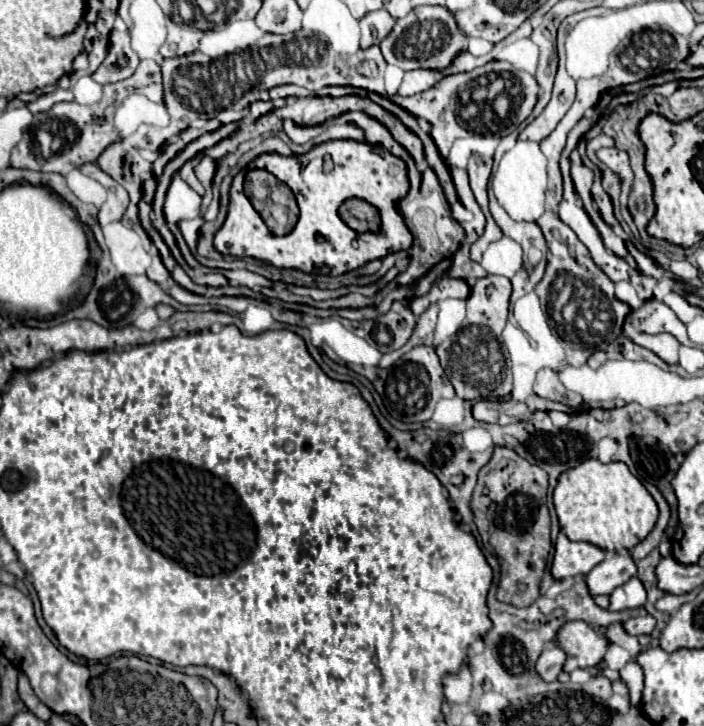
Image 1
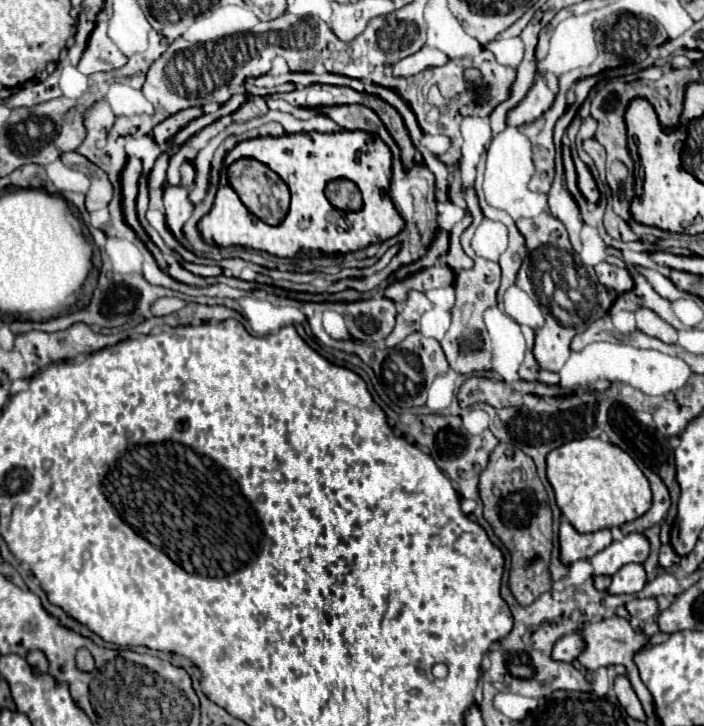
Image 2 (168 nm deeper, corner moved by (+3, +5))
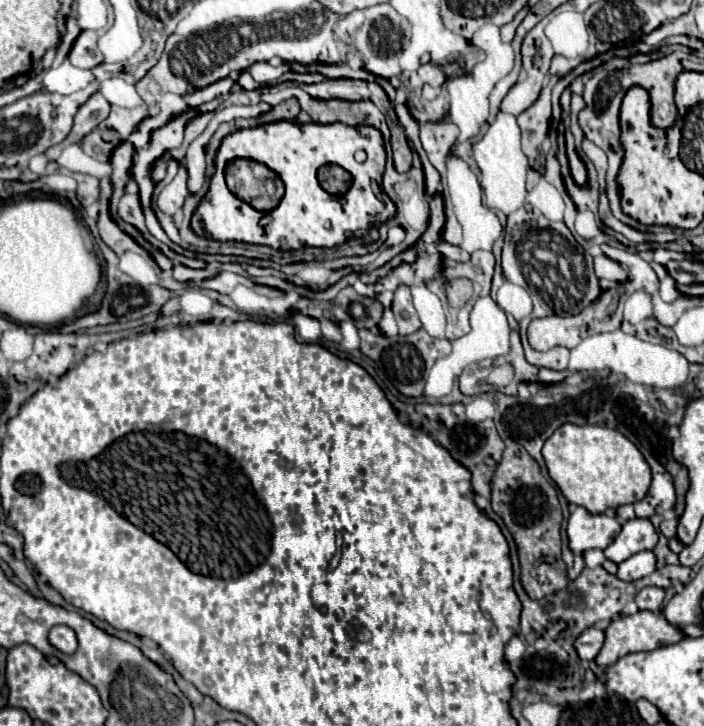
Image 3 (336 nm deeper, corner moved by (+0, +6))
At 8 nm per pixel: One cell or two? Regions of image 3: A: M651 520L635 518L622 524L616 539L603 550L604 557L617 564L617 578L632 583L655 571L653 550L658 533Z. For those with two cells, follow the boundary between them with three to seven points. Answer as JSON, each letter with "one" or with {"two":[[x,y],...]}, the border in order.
{"A":{"two":[[652,551],[650,549],[638,551],[617,565]]}}

